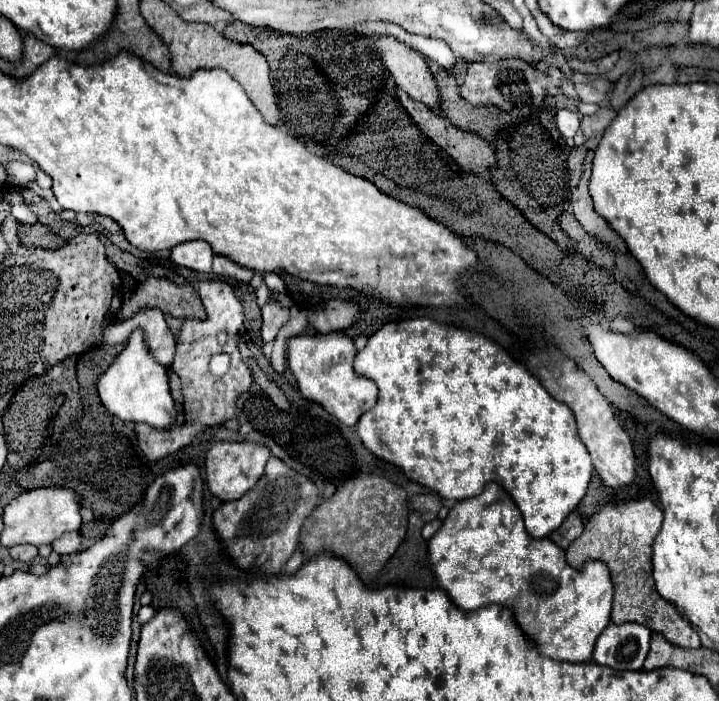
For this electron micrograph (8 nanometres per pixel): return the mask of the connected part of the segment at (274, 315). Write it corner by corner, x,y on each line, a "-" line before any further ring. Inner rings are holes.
269,303
263,307
263,325
261,325
261,337
263,341
273,341
279,327
289,319
289,307
283,307
279,303

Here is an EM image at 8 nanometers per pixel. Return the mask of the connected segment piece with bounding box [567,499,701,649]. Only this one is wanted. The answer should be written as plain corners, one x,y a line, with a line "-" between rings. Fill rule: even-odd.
627,499
623,503
607,503
599,513
589,517
585,523
585,531
573,545
567,549
567,561
573,567
581,567
583,561
599,559
609,565
613,585
615,585
615,597
613,597
613,611
611,619
613,623
641,623
649,627
651,631
663,633
667,641
671,641
677,647
697,649
701,647
699,635
695,629
685,621
673,603
663,599
651,581
651,541
659,533
663,521
663,511
651,501
651,499
-
623,565
633,565
623,569

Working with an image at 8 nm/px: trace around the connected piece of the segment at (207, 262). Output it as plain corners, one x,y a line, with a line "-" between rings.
185,241
171,249
173,263
193,269
193,271
199,271
199,273
211,271
213,257
215,257
215,253
207,241

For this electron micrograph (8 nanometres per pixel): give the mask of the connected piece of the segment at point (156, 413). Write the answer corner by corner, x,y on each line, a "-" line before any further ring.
135,331
129,337
127,347
119,353
119,357
111,363
111,367
101,375
101,381
97,383
97,391
107,411
119,417
121,421
145,423
155,429
169,429
173,425
175,401
169,389
167,369
161,367
151,357
147,345
143,343
141,331

